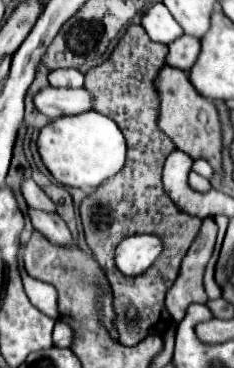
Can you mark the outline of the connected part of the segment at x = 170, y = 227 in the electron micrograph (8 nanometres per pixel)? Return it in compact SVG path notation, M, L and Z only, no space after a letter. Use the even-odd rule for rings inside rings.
M129 25L113 53L107 61L103 61L99 67L93 67L85 73L85 89L93 97L93 109L97 113L103 113L111 117L127 141L127 161L125 167L105 183L101 183L95 193L87 195L81 201L81 221L83 231L89 249L93 251L93 257L105 271L111 291L113 291L113 311L115 319L113 325L119 333L121 345L137 345L143 337L155 333L159 325L163 325L163 311L165 311L165 295L169 287L173 285L181 259L185 257L189 245L193 243L201 219L189 217L187 213L179 211L169 195L163 191L161 183L161 169L165 163L165 157L175 149L173 141L157 129L157 111L159 111L159 97L153 89L153 79L157 77L157 71L165 65L165 53L167 45L149 41L145 29L141 25ZM137 233L151 233L157 235L163 241L163 253L157 257L157 261L139 277L127 277L119 273L113 261L115 247L123 237L137 235ZM129 305L135 305L141 319L135 327L123 325L123 313Z

